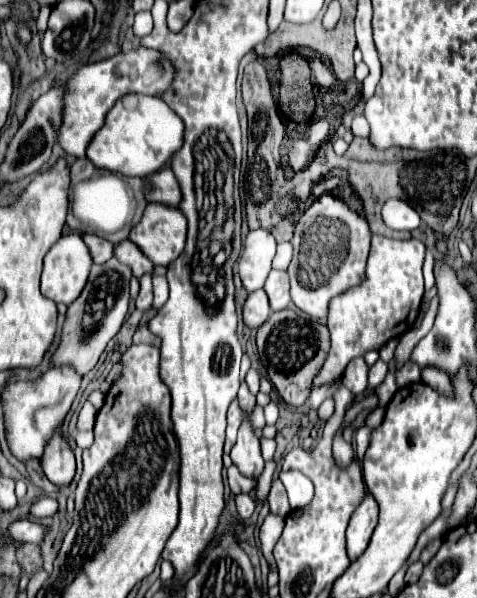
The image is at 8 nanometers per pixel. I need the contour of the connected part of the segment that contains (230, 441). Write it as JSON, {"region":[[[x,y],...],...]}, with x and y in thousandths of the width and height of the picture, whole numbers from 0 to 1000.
{"region":[[[495,669],[482,676],[482,686],[476,687],[476,714],[474,714],[474,732],[468,754],[480,758],[495,739],[495,722],[499,722],[499,712],[507,706],[507,689],[495,676]]]}

